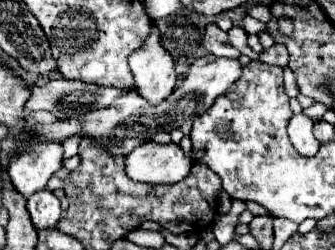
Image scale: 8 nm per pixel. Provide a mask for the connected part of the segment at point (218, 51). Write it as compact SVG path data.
M216 23L206 25L204 47L216 57L232 57L232 59L240 57L240 51L228 43L228 35Z

